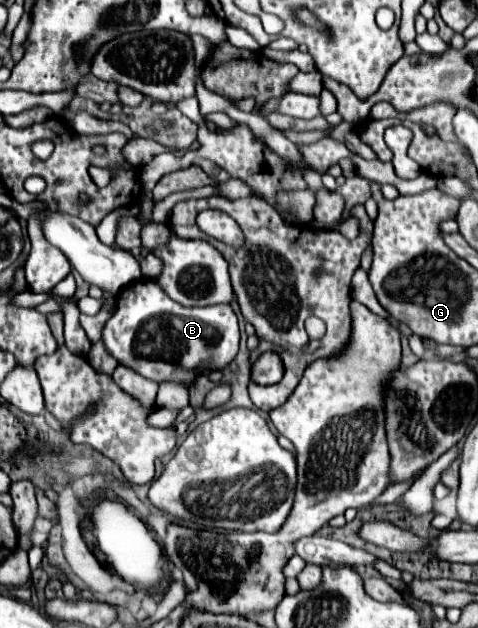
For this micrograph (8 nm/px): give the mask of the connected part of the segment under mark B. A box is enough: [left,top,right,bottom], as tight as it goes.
[101,279,239,389]

